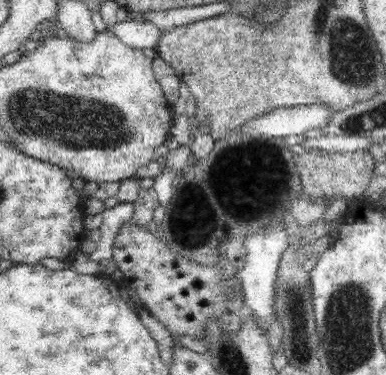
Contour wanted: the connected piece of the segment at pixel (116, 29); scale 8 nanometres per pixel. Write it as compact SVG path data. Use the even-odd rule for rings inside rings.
M139 19L118 21L111 27L112 33L124 44L131 48L155 49L162 31L154 23Z

